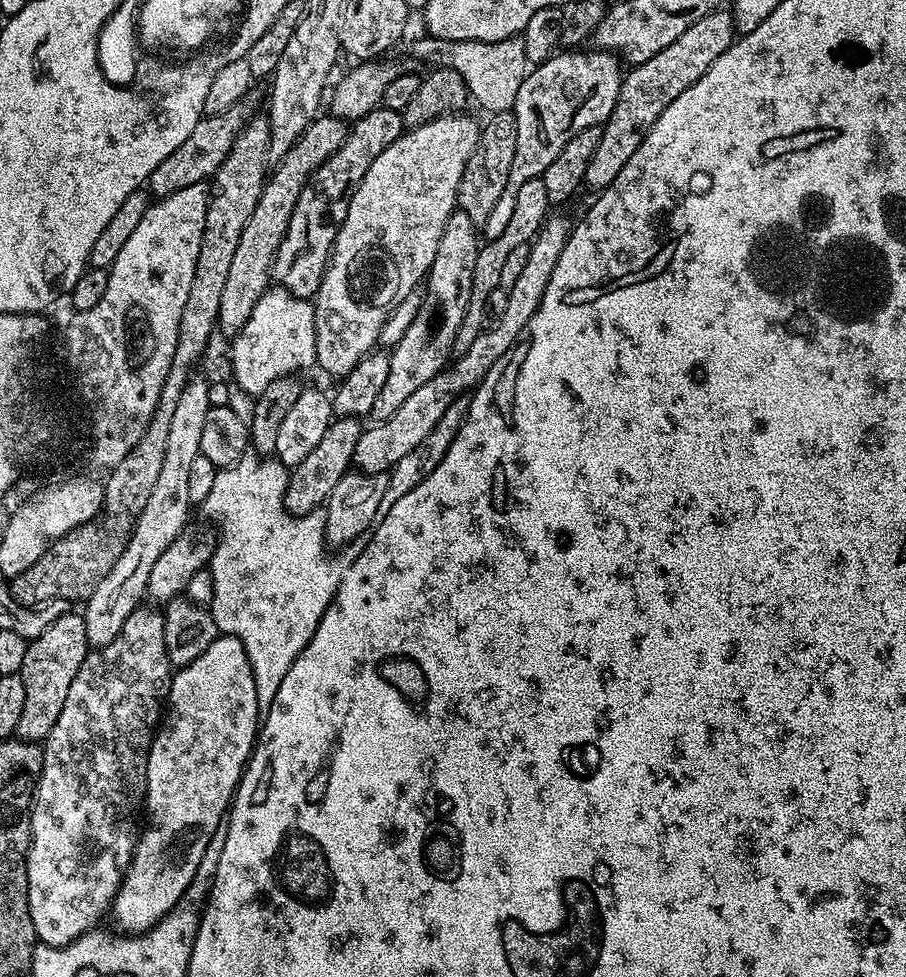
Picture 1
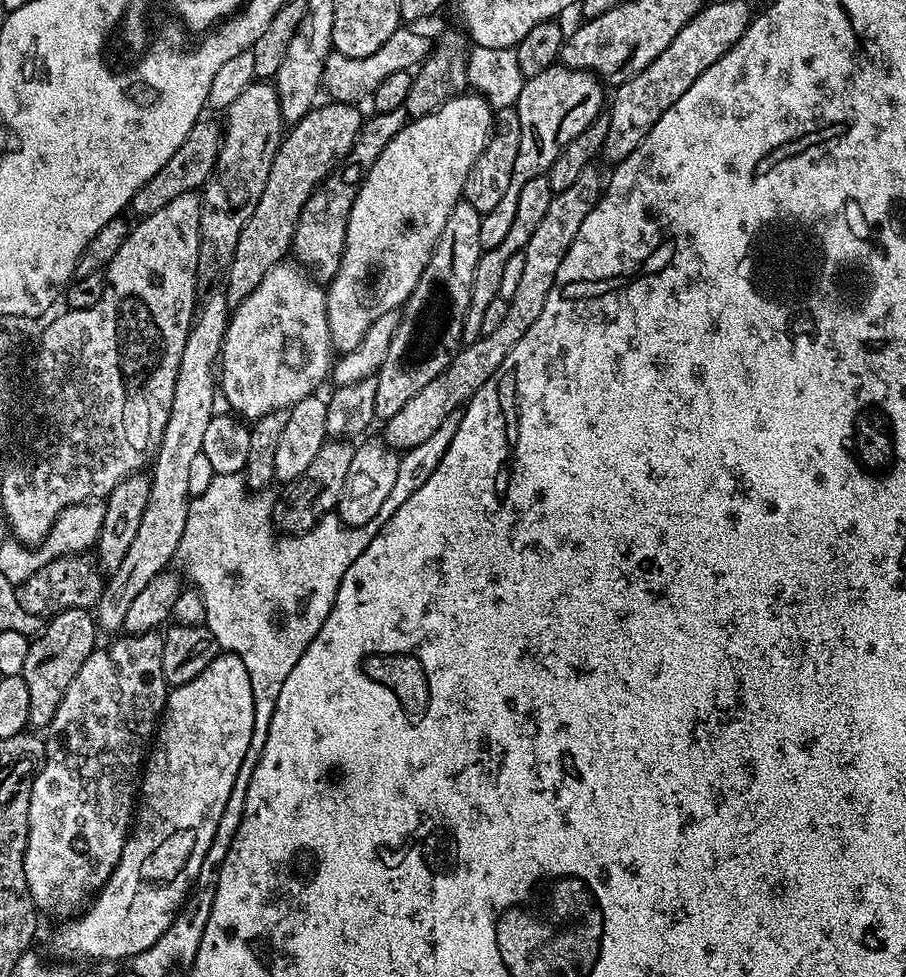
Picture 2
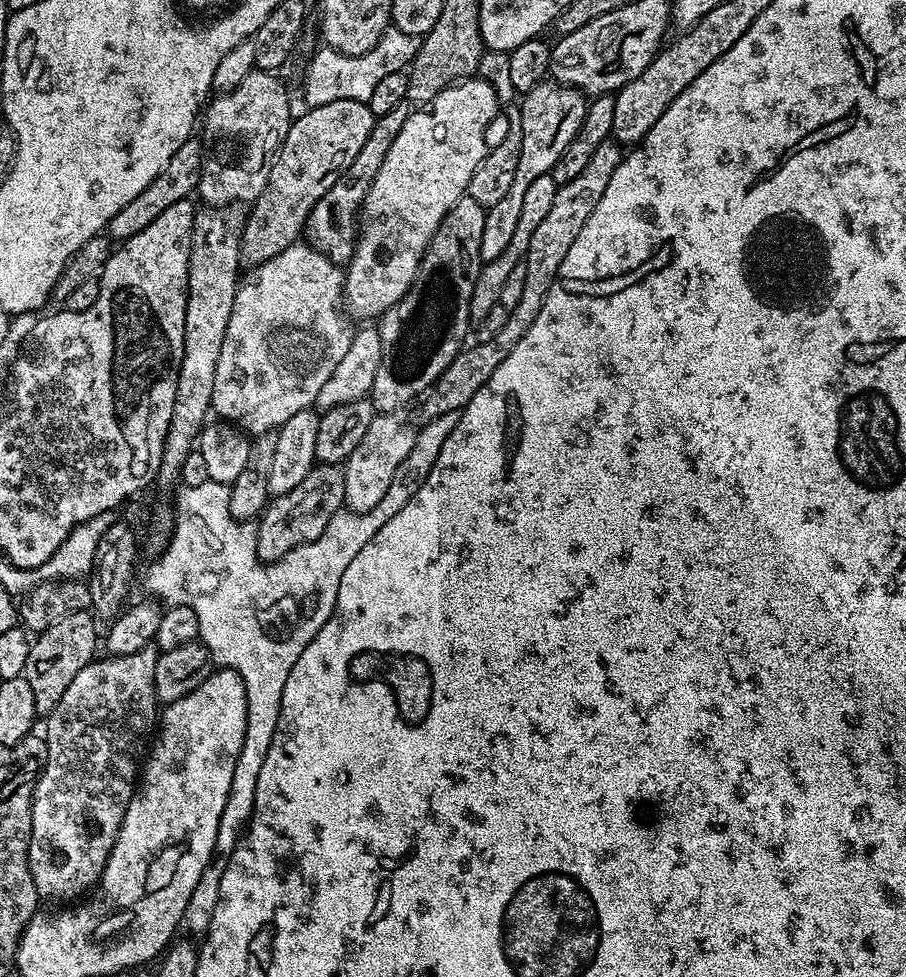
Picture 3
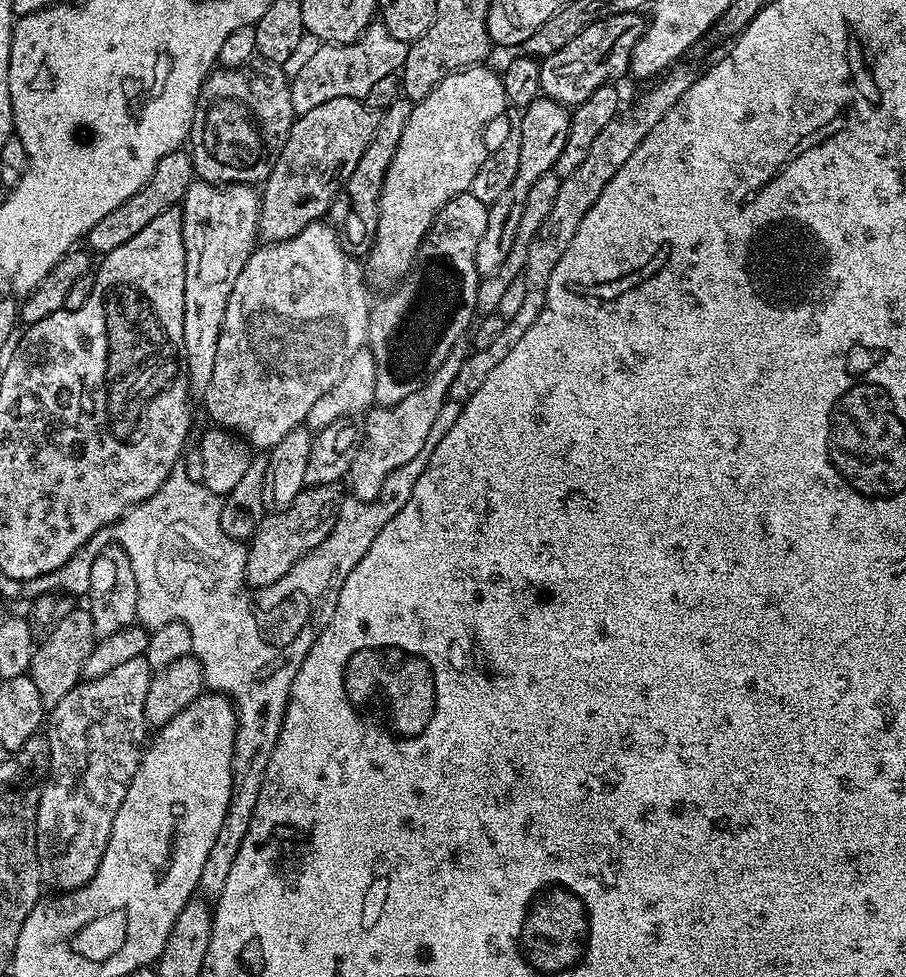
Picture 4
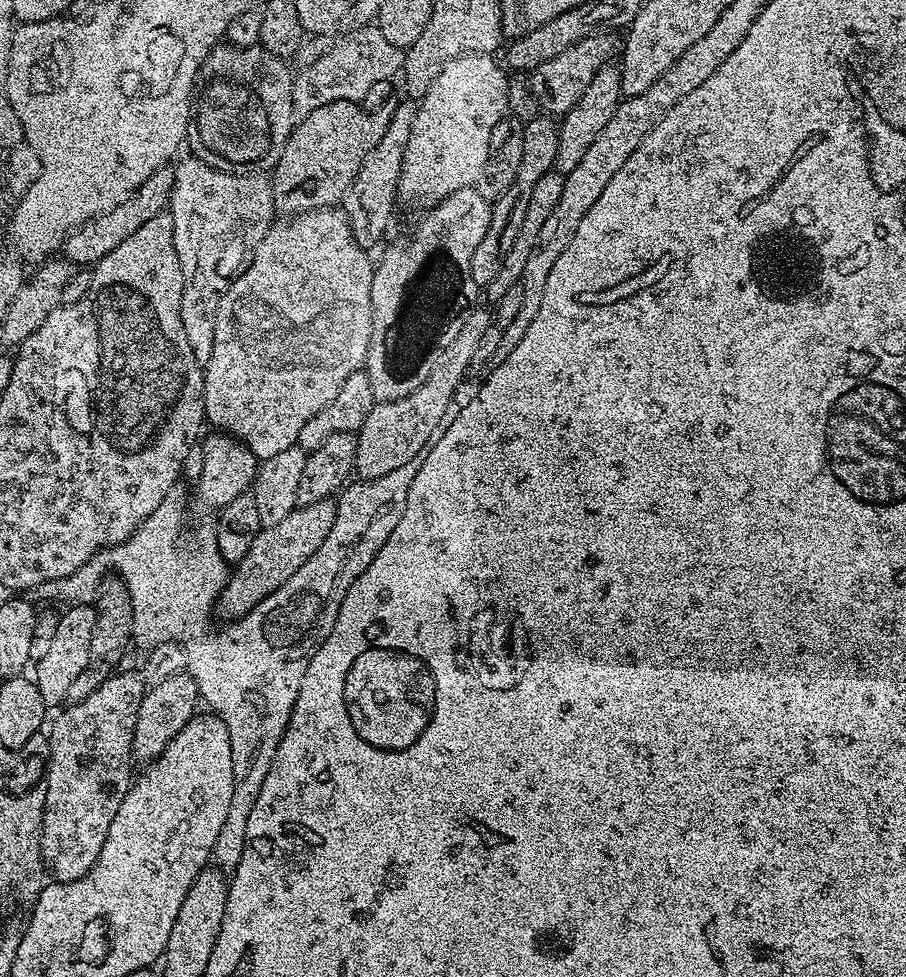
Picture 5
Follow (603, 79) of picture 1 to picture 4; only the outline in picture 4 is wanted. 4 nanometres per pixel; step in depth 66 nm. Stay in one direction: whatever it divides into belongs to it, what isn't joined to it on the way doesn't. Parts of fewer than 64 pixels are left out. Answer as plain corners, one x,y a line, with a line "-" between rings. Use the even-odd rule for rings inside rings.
547,98
530,102
530,106
523,109
522,151
518,158
518,174
514,178
514,182
510,182
510,190
505,190
502,193
502,198
498,198
498,202
488,205
486,230
478,242
478,254
474,254
474,266
478,270
480,277
494,274
494,270
498,270
498,265
506,259
506,254
510,254
510,246
514,246
514,234
518,234
518,222
522,218
522,210
526,206
526,194
530,194
530,186
534,186
534,182
538,182
538,178
542,178
542,174
555,169
558,154
562,154
562,146
566,146
569,119
570,112
565,105

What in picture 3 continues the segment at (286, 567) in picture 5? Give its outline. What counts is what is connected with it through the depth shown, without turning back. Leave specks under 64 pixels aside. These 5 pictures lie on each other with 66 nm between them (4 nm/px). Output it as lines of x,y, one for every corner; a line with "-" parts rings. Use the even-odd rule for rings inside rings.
317,463
286,494
269,499
268,507
258,517
256,528
256,559
265,564
281,560
290,550
314,542
330,526
330,518
345,507
344,469
338,464

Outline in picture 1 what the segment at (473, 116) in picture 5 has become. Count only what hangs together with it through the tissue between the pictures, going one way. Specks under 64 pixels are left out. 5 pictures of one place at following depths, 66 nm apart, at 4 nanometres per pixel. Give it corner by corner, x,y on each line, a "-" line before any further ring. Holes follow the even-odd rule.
464,115
439,116
422,126
407,129
404,135
400,136
390,146
386,146
386,150
382,150
382,154
378,154
378,158
374,158
374,162
370,162
370,170
366,170
362,182
356,187
354,194
350,198
348,213
338,230
336,241
332,247
332,256
328,260
328,268
324,272
320,289
316,291
314,297
314,307
316,309
316,364
322,371
336,376
335,378
342,378
347,372
354,370
354,366
358,366
360,359
377,347
382,322
386,322
386,318
394,310
394,306
398,306
398,302
402,302
402,298
406,298
406,294
410,294
410,290
420,288
422,281
427,277
430,266
434,262
434,254
438,254
438,238
442,238
442,230
446,226
450,214
457,211
458,182
462,178
470,154
474,154
474,150
480,141
481,125
478,120
476,124
474,117

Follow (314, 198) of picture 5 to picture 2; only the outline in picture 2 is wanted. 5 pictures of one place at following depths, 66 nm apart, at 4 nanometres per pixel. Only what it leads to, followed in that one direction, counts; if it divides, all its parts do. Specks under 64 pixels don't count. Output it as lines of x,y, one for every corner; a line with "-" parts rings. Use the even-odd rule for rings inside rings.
327,103
312,107
298,123
285,131
280,141
280,149
270,166
270,178
266,178
266,190
262,190
262,198
258,198
254,214
250,214
246,226
242,226
238,246
234,246
232,261
226,269
228,281
222,285
222,291
229,305
238,305
254,294
254,290
258,290
258,282
262,282
262,278
266,278
266,274
270,274
270,270
274,270
274,266
291,253
302,206
306,206
312,191
347,161
350,150
356,145
365,121
356,109
357,105

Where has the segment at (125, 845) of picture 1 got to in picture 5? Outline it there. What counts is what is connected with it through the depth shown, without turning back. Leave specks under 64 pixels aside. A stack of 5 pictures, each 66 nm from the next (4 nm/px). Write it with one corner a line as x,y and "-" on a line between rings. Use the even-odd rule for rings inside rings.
120,672
109,680
108,677
101,679
100,685
90,694
86,694
86,698
69,703
59,713
61,716
57,718
52,732
50,731
48,789
40,831
40,849
45,865
51,871
52,868
56,871
57,881
82,878
94,866
98,854
102,854
106,830
110,830
110,822
114,822
114,814
118,814
118,806
122,806
122,798
128,793
134,779
134,722
138,722
138,706
145,691
146,685
137,673
135,676
132,672

